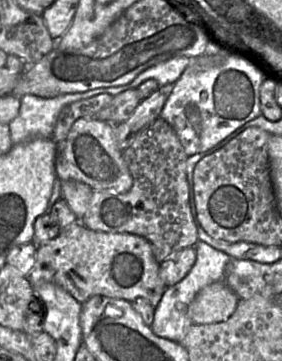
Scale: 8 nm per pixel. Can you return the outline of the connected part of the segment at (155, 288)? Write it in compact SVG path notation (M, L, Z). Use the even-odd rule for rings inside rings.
M76 221L61 230L54 239L37 246L35 264L27 276L33 288L34 285L52 283L63 288L81 304L95 295L123 299L128 302L145 298L155 308L166 290L158 275L159 263L153 257L149 242L143 237L129 233L93 231L80 221Z

